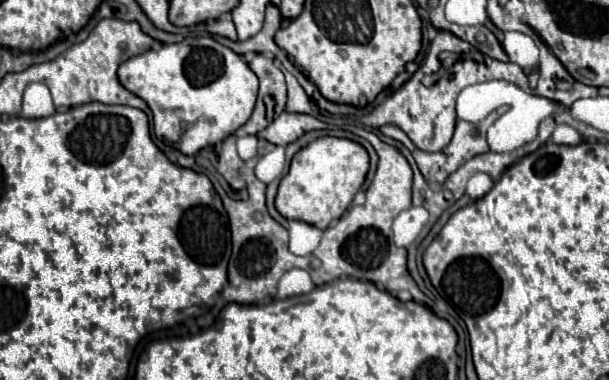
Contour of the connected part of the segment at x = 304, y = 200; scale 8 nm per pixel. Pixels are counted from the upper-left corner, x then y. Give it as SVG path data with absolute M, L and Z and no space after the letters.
M321 136L293 156L291 168L279 184L275 206L287 220L301 220L317 228L327 228L333 220L339 220L353 202L357 190L365 182L367 170L369 154L361 144L347 138Z

